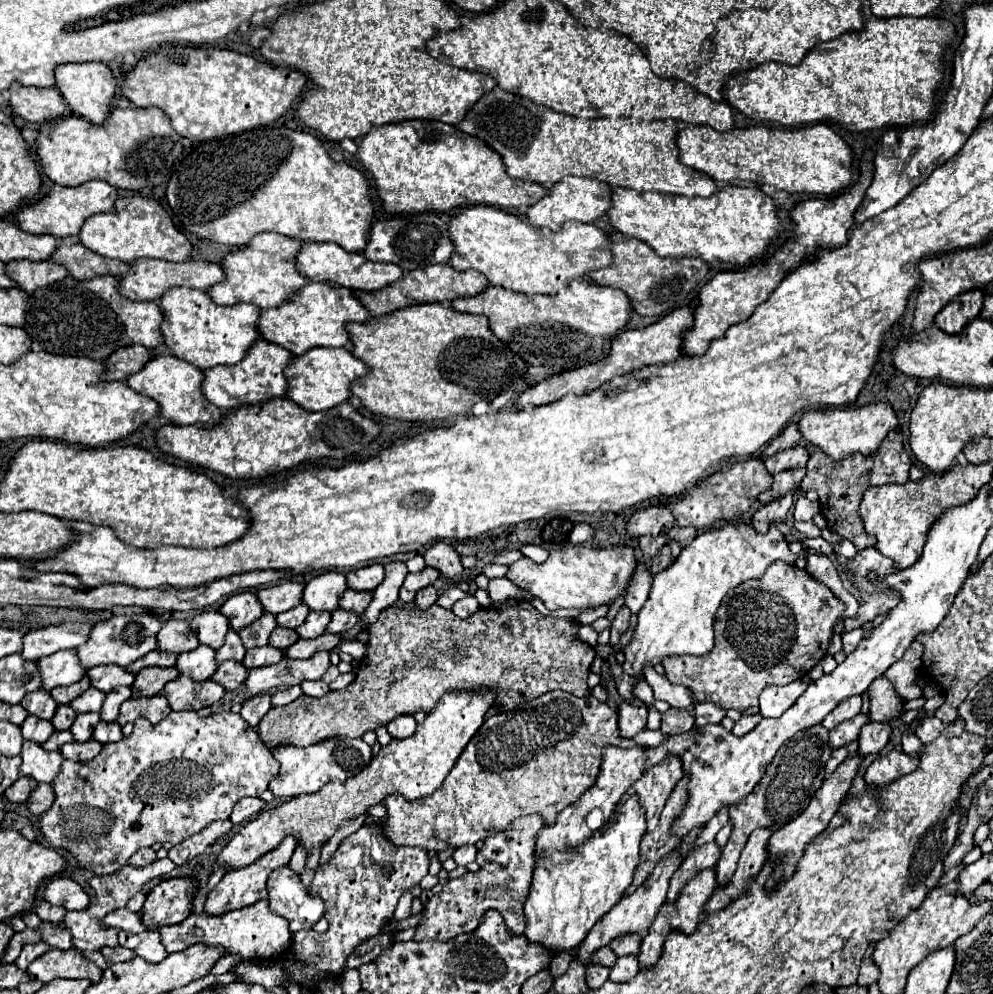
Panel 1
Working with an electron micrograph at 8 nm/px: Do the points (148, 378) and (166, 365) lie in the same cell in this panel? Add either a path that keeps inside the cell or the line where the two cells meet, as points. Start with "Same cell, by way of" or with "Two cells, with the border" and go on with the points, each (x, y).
Same cell, by way of (157, 368)

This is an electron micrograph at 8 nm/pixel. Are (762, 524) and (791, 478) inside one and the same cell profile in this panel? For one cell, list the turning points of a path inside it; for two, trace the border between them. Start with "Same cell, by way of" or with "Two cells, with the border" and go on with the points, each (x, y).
Two cells, with the border (762, 505), (767, 504), (767, 502), (770, 502), (771, 500), (775, 500), (775, 498), (784, 496), (793, 488), (798, 487)

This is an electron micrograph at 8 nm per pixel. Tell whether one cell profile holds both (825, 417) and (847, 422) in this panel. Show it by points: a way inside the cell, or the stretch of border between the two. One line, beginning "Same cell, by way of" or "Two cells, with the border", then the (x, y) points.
Same cell, by way of (844, 418)

